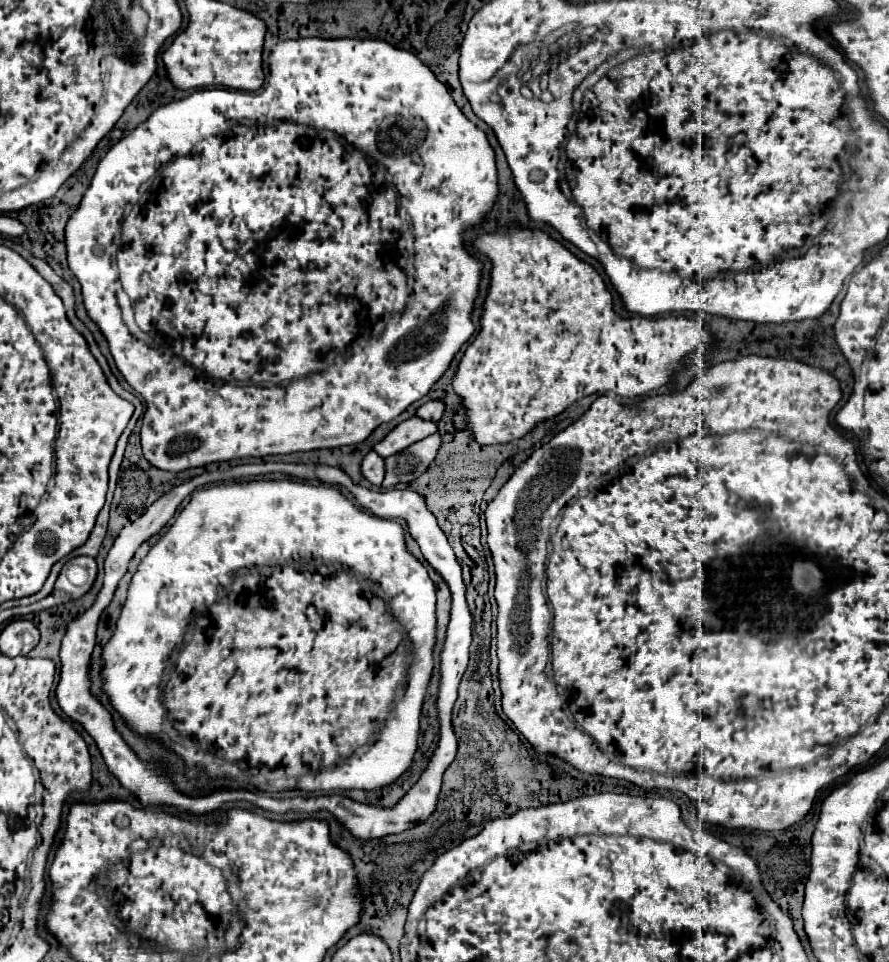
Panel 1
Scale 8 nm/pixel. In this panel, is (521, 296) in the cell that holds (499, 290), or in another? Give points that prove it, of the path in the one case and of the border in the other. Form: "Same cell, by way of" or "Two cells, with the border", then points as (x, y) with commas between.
Same cell, by way of (510, 285)

